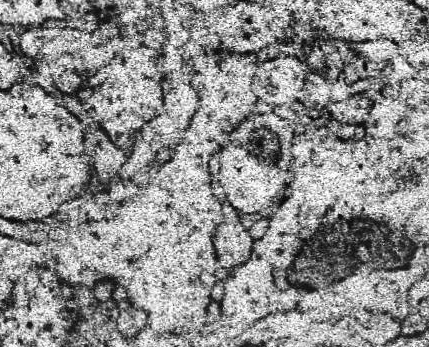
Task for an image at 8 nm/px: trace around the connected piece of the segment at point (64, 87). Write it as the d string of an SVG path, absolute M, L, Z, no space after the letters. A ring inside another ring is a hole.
M63 72L59 78L57 78L57 84L55 84L55 88L61 92L61 94L73 94L73 92L77 92L77 88L79 88L79 74L75 74L75 72Z

